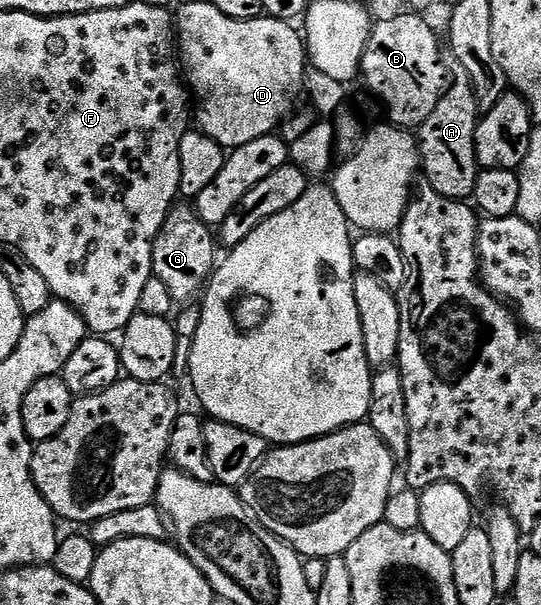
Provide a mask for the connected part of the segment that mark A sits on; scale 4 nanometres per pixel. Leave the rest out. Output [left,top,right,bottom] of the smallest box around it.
[419,79,482,201]

